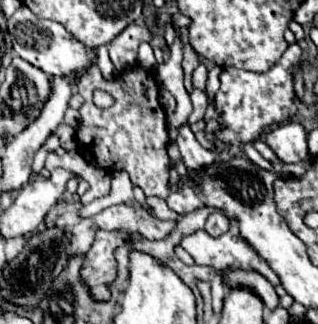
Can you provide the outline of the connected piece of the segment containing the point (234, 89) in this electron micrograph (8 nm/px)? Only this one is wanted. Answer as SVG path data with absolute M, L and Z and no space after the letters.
M297 43L289 44L277 65L273 65L265 73L253 73L237 67L223 67L221 71L221 87L215 97L215 109L221 111L221 121L225 129L215 133L219 141L229 145L253 143L265 127L271 123L287 121L295 115L297 107L293 103L295 97L294 83L291 79L291 69L299 63L301 48Z

